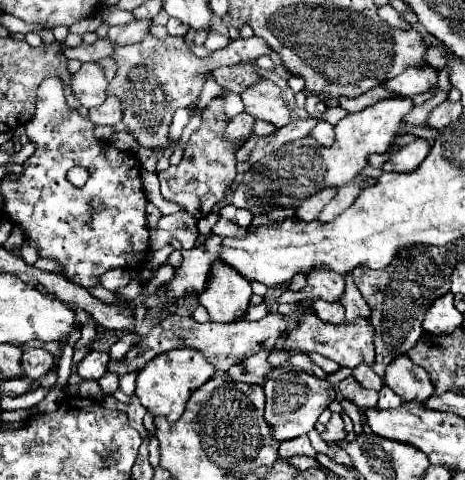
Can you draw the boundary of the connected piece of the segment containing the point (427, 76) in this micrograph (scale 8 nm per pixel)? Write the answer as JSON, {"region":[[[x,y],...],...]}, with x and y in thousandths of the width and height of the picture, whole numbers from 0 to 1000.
{"region":[[[888,142],[871,146],[871,154],[858,154],[854,163],[841,163],[824,175],[837,192],[858,200],[892,200],[905,192],[923,192],[940,179],[940,146],[931,142]]]}

